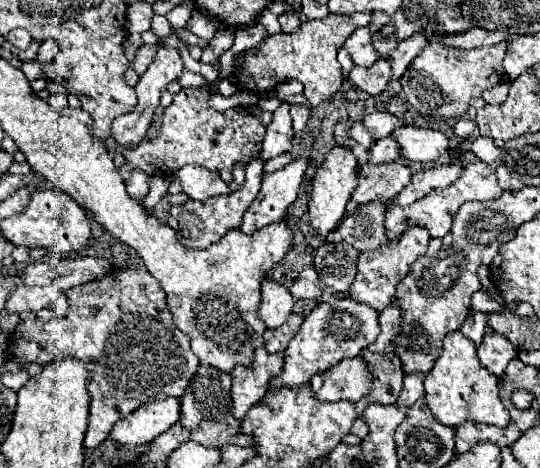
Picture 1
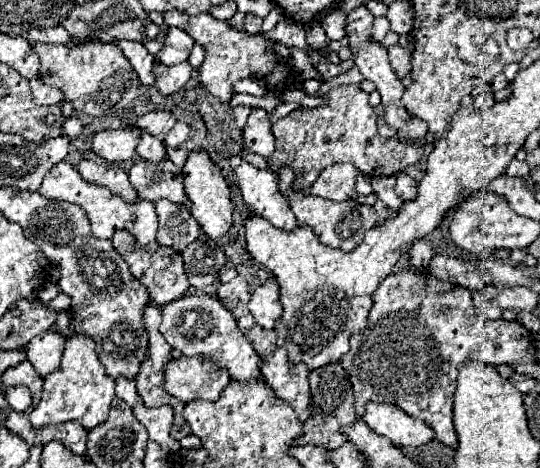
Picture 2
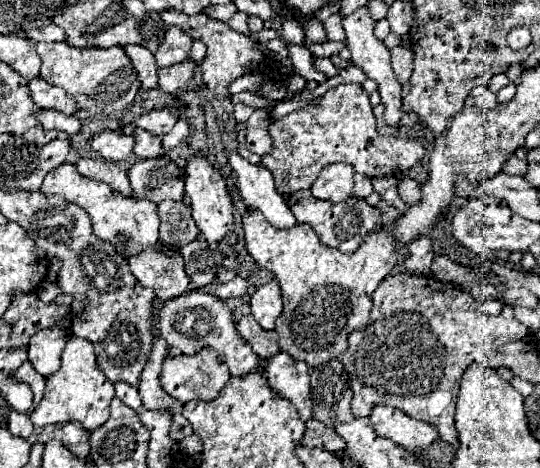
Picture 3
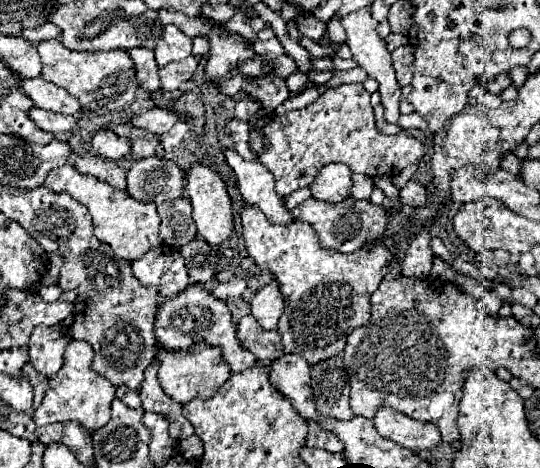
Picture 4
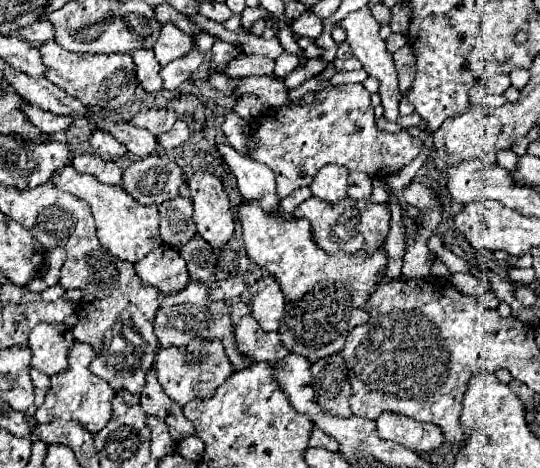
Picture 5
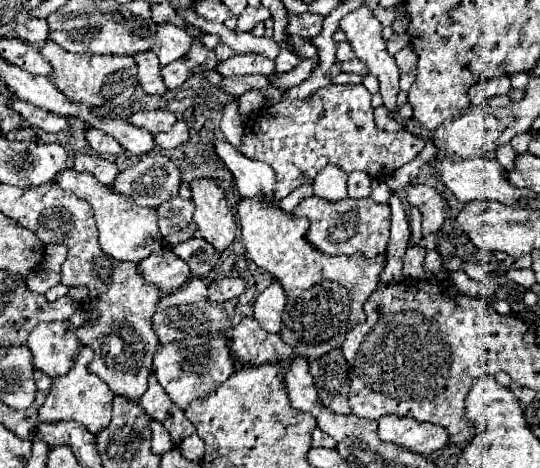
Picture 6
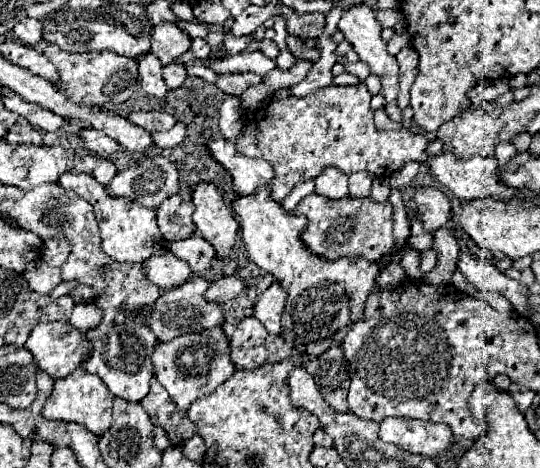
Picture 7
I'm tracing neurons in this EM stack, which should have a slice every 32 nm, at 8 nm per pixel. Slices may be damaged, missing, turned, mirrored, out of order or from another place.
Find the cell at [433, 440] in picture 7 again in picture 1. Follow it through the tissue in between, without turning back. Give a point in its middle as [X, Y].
[153, 418]

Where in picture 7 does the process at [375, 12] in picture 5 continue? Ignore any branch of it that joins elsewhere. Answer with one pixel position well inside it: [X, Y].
[388, 18]

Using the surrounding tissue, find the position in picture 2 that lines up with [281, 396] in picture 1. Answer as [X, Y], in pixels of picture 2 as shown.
[258, 396]

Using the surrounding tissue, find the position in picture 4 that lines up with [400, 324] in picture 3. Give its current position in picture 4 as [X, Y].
[400, 324]

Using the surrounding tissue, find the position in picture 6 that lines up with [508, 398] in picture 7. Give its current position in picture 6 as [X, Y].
[508, 398]

